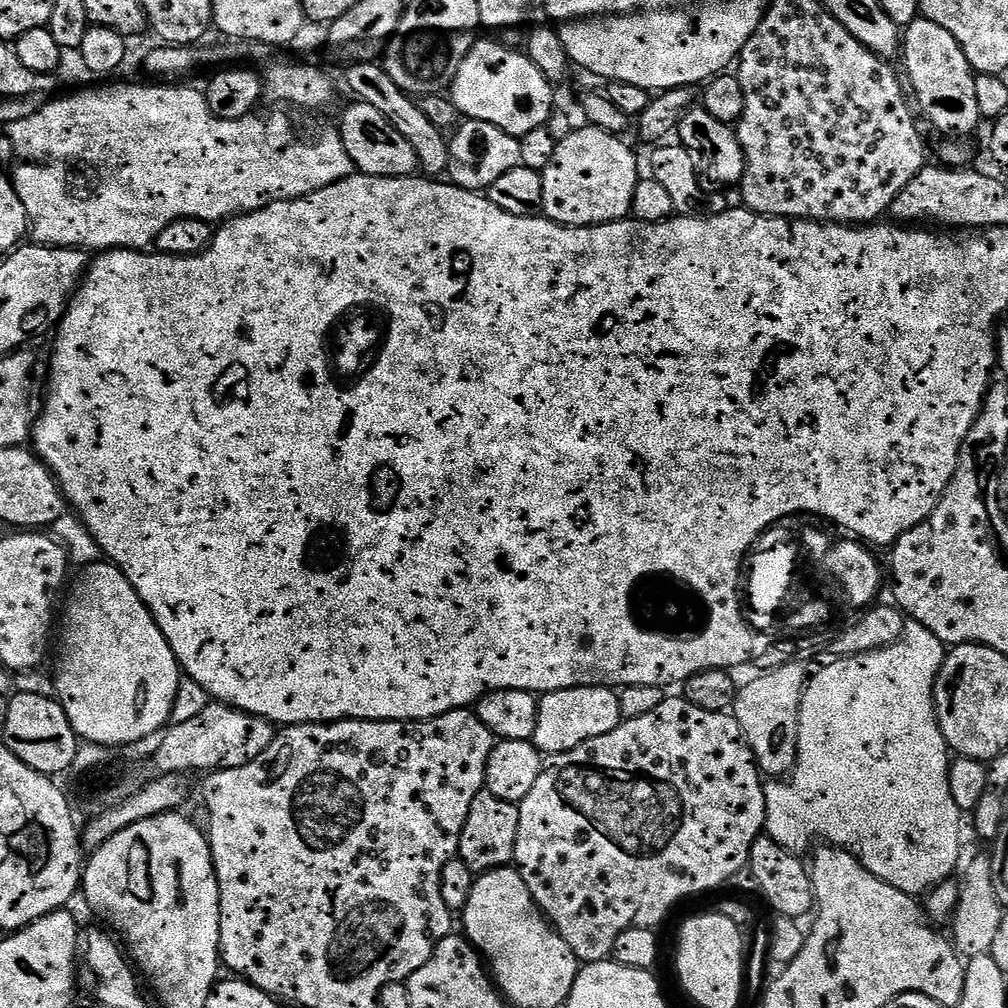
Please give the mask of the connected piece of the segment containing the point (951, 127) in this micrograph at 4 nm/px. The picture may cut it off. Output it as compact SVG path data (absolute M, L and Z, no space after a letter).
M918 18L912 24L907 25L903 29L902 32L902 57L904 56L904 68L908 71L908 80L907 83L910 85L912 83L912 88L916 91L916 100L915 103L918 105L920 103L920 108L924 111L924 116L929 120L930 123L933 124L934 127L937 128L938 131L941 132L942 135L948 136L944 138L964 138L960 136L968 136L972 131L975 130L979 124L982 124L982 117L980 115L980 111L978 110L978 97L974 95L974 82L977 78L977 73L972 71L972 67L970 66L970 62L966 58L966 54L962 54L962 46L958 46L958 42L954 38L954 34L950 34L950 30L942 30L942 26L938 26L934 22L930 22L929 20L925 20L923 18Z

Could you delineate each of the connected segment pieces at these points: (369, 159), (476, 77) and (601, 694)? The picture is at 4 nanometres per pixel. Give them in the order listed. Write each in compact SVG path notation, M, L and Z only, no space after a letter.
M352 102L338 123L338 131L346 146L346 154L350 154L352 167L359 175L377 176L378 178L402 178L417 175L420 163L418 154L414 154L414 146L394 130L394 126L374 106L363 102Z
M480 38L462 66L458 66L450 97L461 117L490 122L506 130L506 134L519 138L547 125L554 109L552 92L553 85L523 51L515 52L496 40Z
M567 688L546 692L539 697L538 730L534 741L544 754L569 752L590 738L610 734L621 722L620 697L610 688Z

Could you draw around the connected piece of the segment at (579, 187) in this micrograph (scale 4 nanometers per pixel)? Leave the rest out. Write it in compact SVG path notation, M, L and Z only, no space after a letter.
M577 127L565 140L557 143L554 158L550 158L550 166L546 166L542 173L543 215L556 224L568 224L571 228L590 228L593 224L609 224L625 219L632 211L636 183L642 178L635 154L620 141L623 139L617 133L583 127Z

